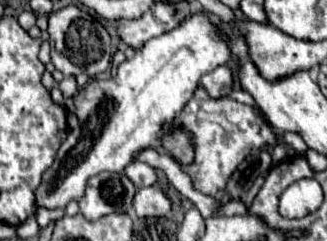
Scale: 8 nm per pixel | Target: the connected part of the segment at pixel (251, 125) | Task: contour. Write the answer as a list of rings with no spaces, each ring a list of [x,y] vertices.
[[[202,85],[194,91],[194,95],[184,105],[184,109],[176,115],[172,125],[192,135],[194,161],[188,165],[180,163],[182,171],[190,175],[194,189],[212,197],[226,187],[228,179],[232,177],[232,173],[238,169],[238,165],[244,161],[246,155],[264,149],[268,145],[276,145],[274,129],[268,125],[268,121],[256,107],[238,103],[228,97],[212,99]]]

